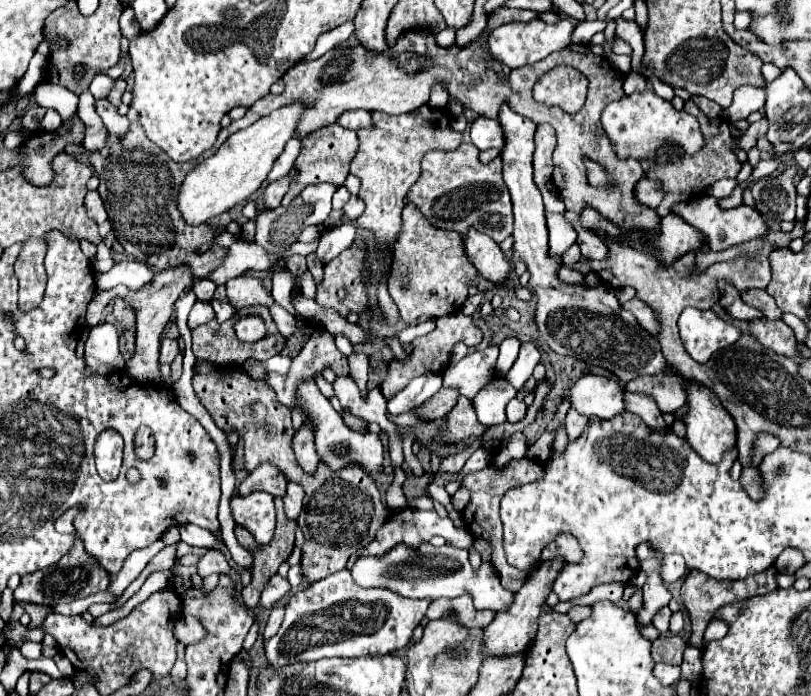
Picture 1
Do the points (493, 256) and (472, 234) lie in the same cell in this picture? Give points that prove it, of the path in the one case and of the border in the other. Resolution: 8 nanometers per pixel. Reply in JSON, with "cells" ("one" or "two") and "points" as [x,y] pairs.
{"cells":"one","points":[[483,244]]}

